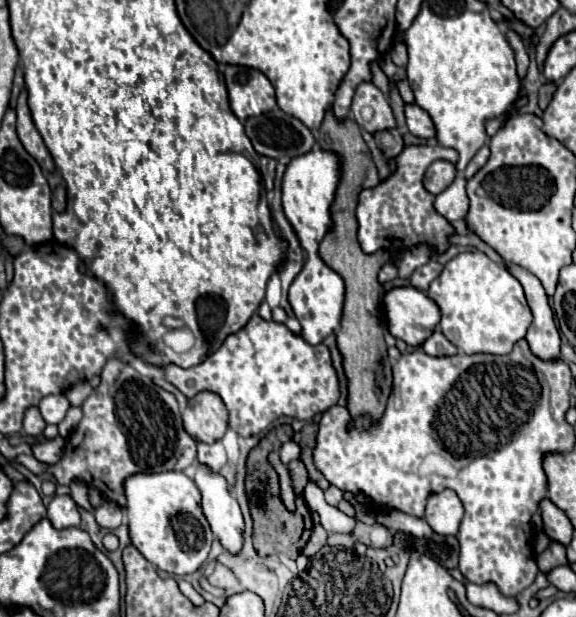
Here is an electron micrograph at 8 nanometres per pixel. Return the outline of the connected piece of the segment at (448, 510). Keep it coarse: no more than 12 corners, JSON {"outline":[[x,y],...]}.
{"outline":[[453,490],[427,500],[425,520],[441,536],[455,536],[463,504]]}

